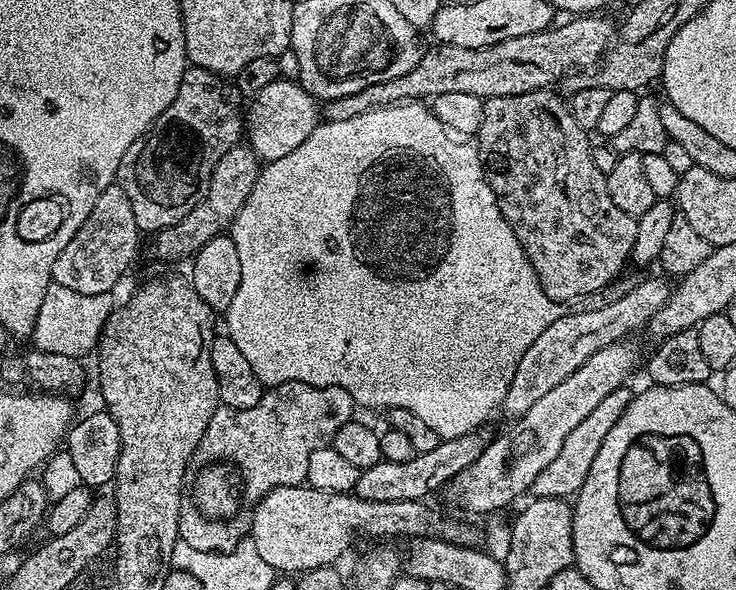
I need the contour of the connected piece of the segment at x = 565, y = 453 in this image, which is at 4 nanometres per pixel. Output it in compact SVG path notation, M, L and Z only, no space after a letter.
M625 386L614 390L614 394L608 395L589 416L582 418L582 422L578 422L578 426L574 426L574 430L567 435L566 442L562 442L562 450L558 450L554 460L534 478L530 489L533 497L554 498L555 500L575 497L582 482L586 482L586 474L590 474L590 465L594 462L594 457L598 454L598 449L602 446L606 434L610 434L614 422L618 422L618 418L622 418L626 406L632 401L634 392L630 388Z

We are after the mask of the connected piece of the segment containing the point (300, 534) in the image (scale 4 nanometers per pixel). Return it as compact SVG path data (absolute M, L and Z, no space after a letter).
M304 484L278 486L270 490L250 512L250 537L258 548L263 561L271 566L276 574L299 574L315 568L335 565L336 559L352 544L356 535L360 536L408 536L423 538L433 535L432 512L424 500L406 502L366 502L355 494L346 492L323 492Z

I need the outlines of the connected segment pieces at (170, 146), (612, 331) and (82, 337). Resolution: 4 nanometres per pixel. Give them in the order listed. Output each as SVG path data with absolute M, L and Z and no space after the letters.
M254 58L234 77L236 88L232 85L231 79L214 74L210 70L185 68L182 74L182 82L178 88L178 94L174 94L174 102L162 110L162 114L148 129L144 135L140 136L126 154L122 154L122 162L116 171L115 183L130 198L130 206L134 209L134 222L140 227L141 233L155 234L166 230L166 226L174 226L206 194L210 186L210 174L214 170L216 160L226 150L237 147L241 143L242 133L245 131L245 109L240 108L240 92L245 98L251 98L265 89L270 82L281 79L280 71L273 58Z
M644 280L636 284L625 296L604 304L601 308L592 308L589 312L565 311L557 320L550 322L538 338L534 338L530 350L522 354L522 362L518 362L518 370L514 370L514 382L510 382L510 390L506 390L506 398L502 405L502 412L509 418L515 418L526 414L538 398L543 398L558 382L570 378L590 354L602 350L602 346L610 346L614 342L625 339L635 328L643 329L652 319L670 295L669 281Z
M51 284L46 290L46 298L42 298L42 307L38 310L38 318L32 327L30 337L35 351L46 354L66 354L84 358L88 351L99 345L104 326L114 311L112 292L102 294L78 294L78 290L69 290L61 284Z

